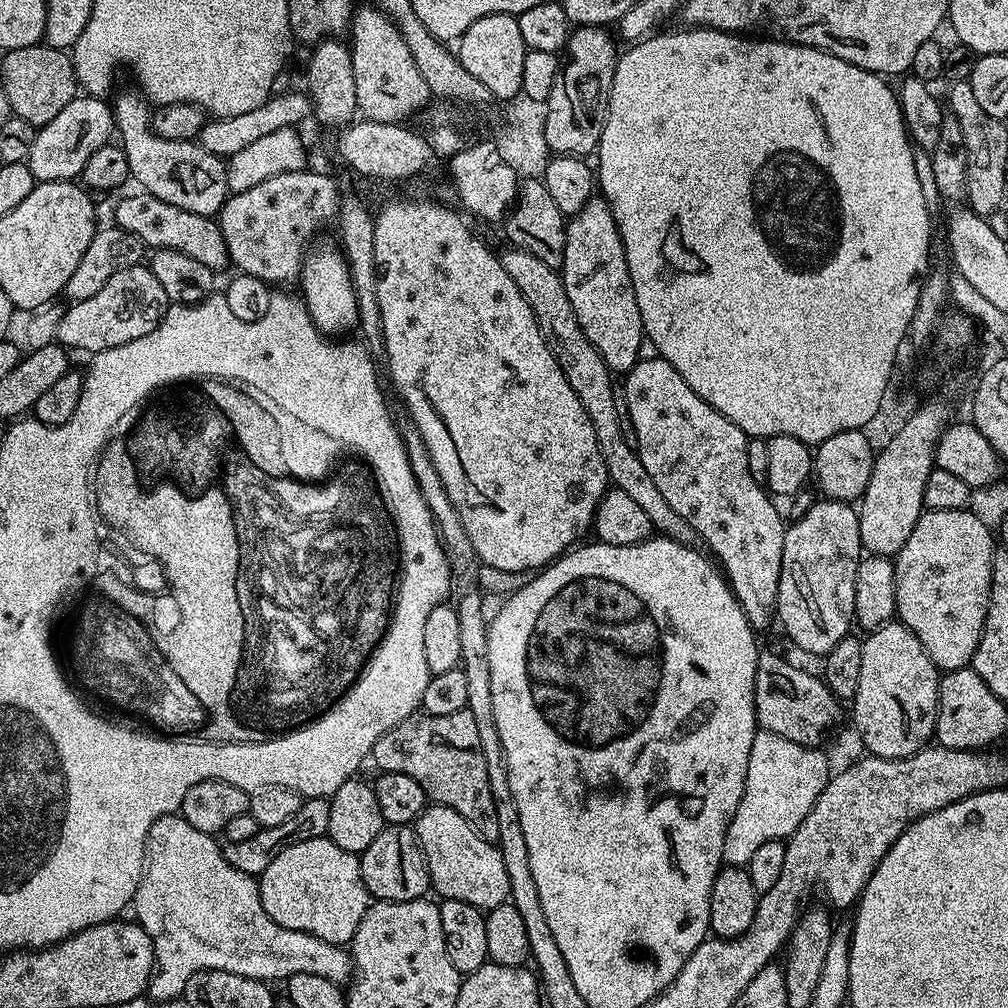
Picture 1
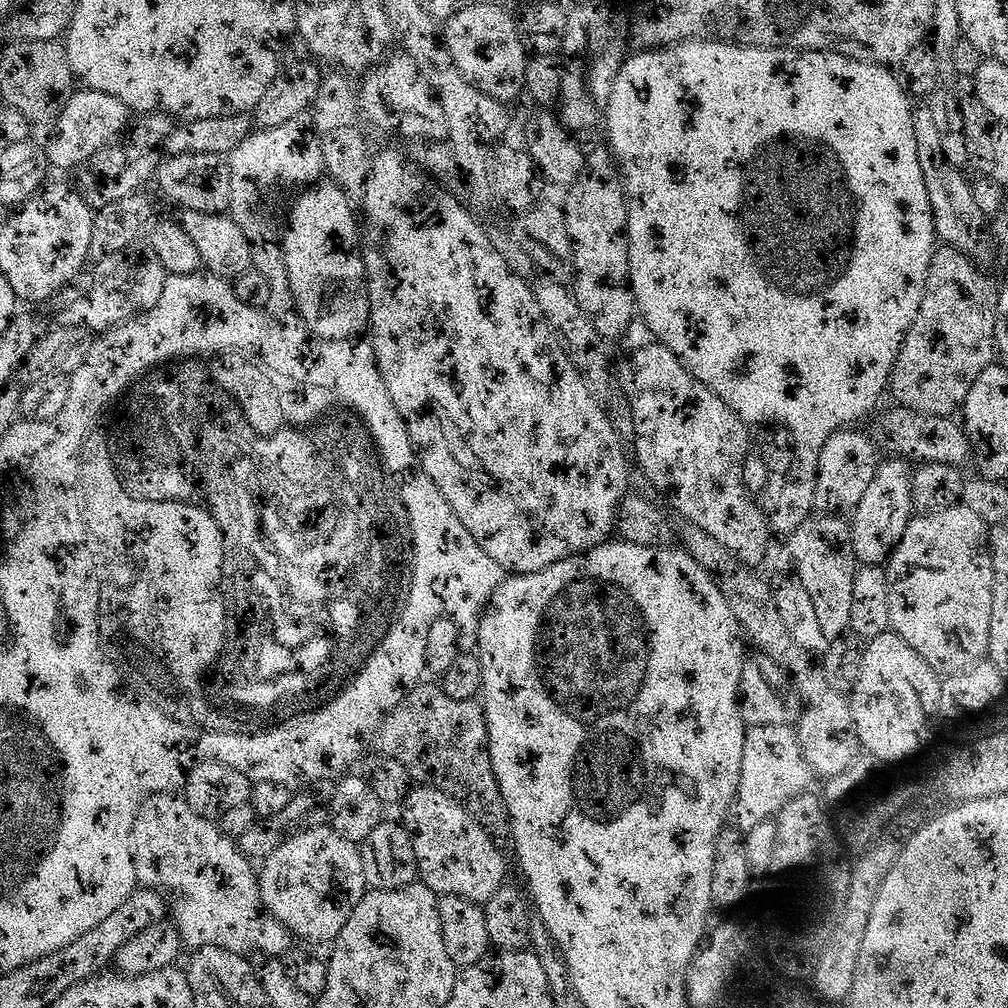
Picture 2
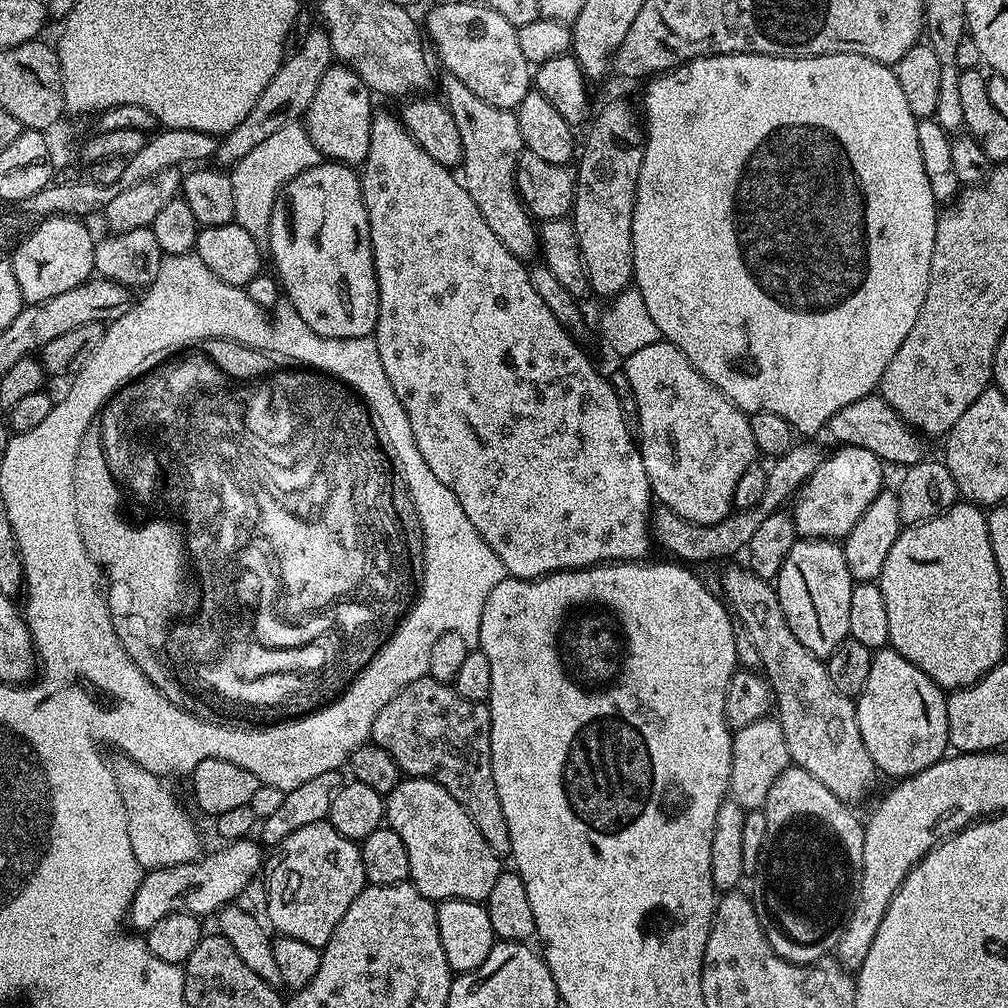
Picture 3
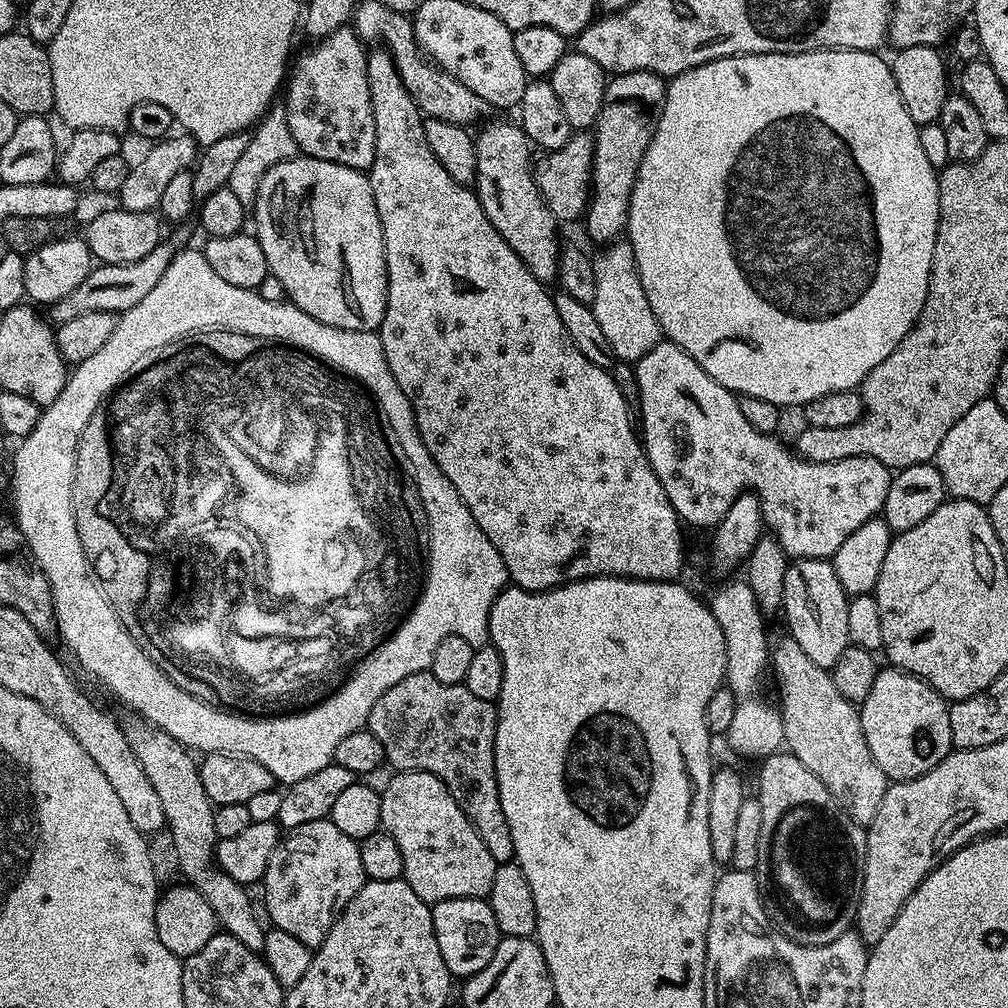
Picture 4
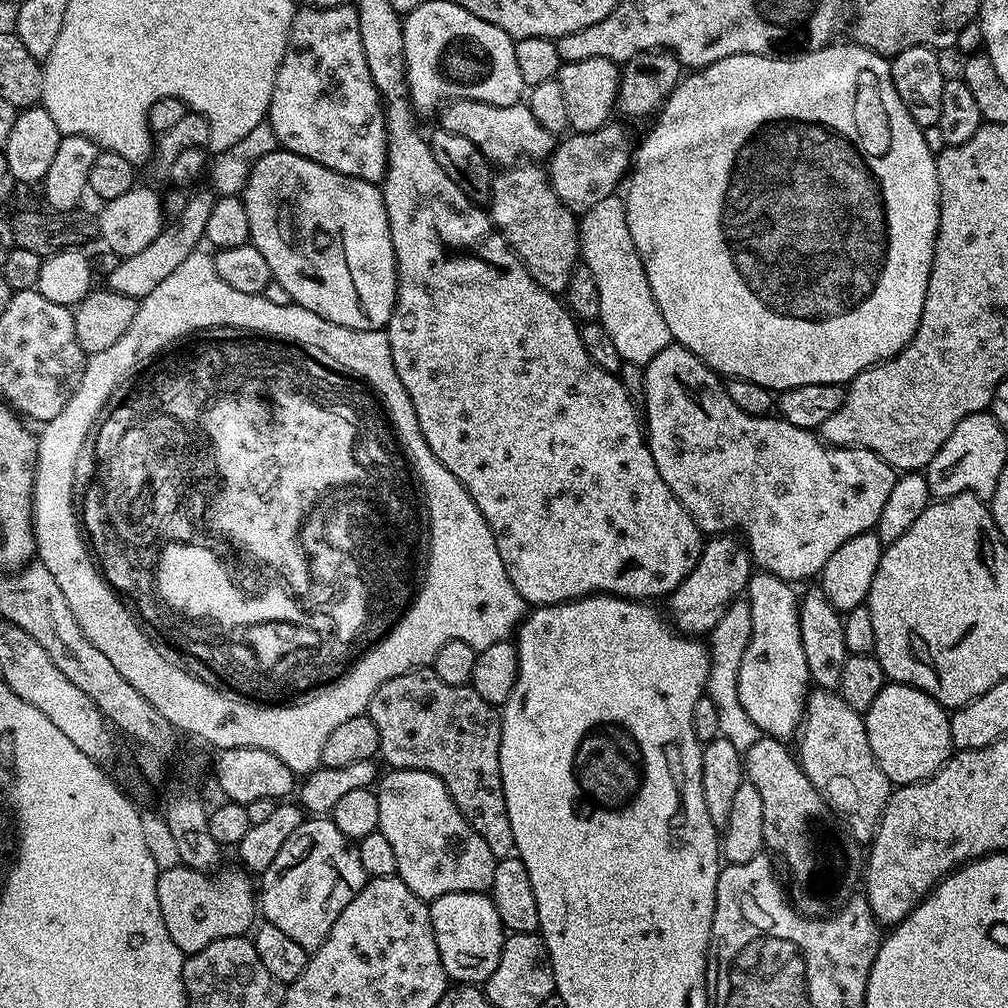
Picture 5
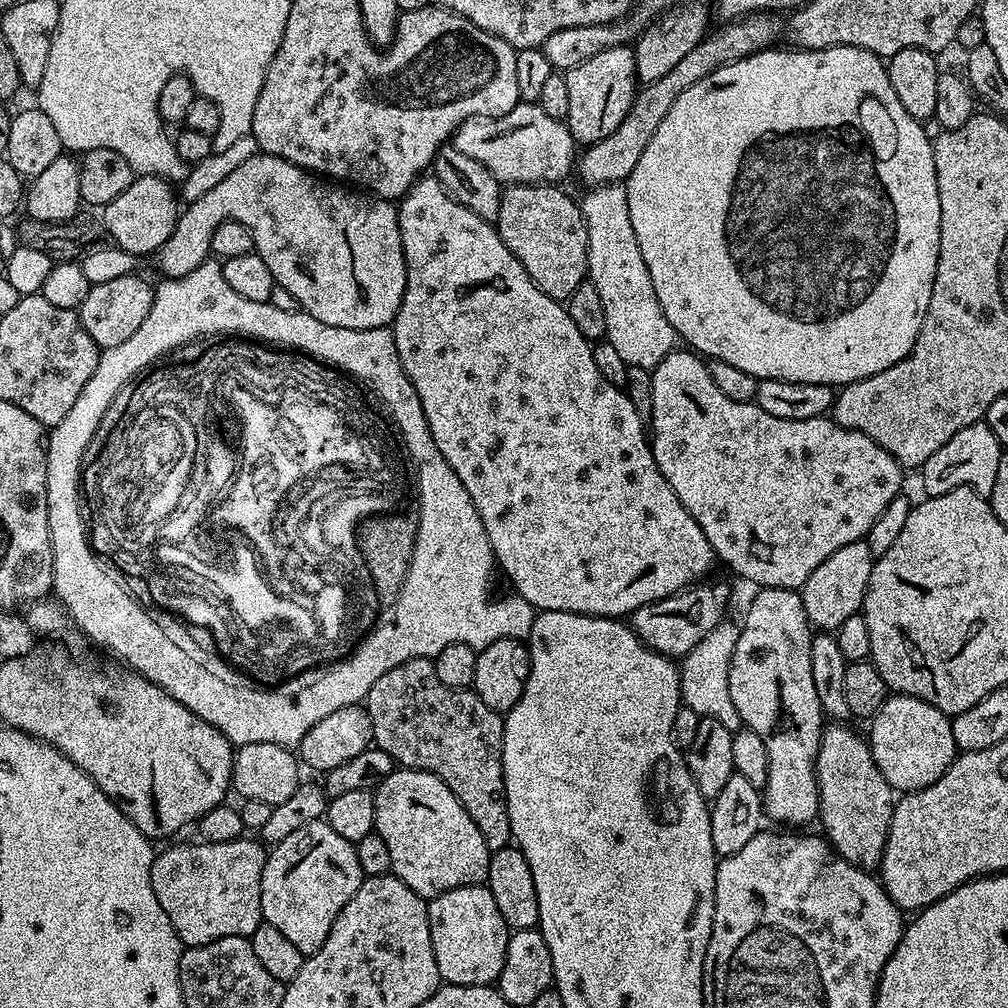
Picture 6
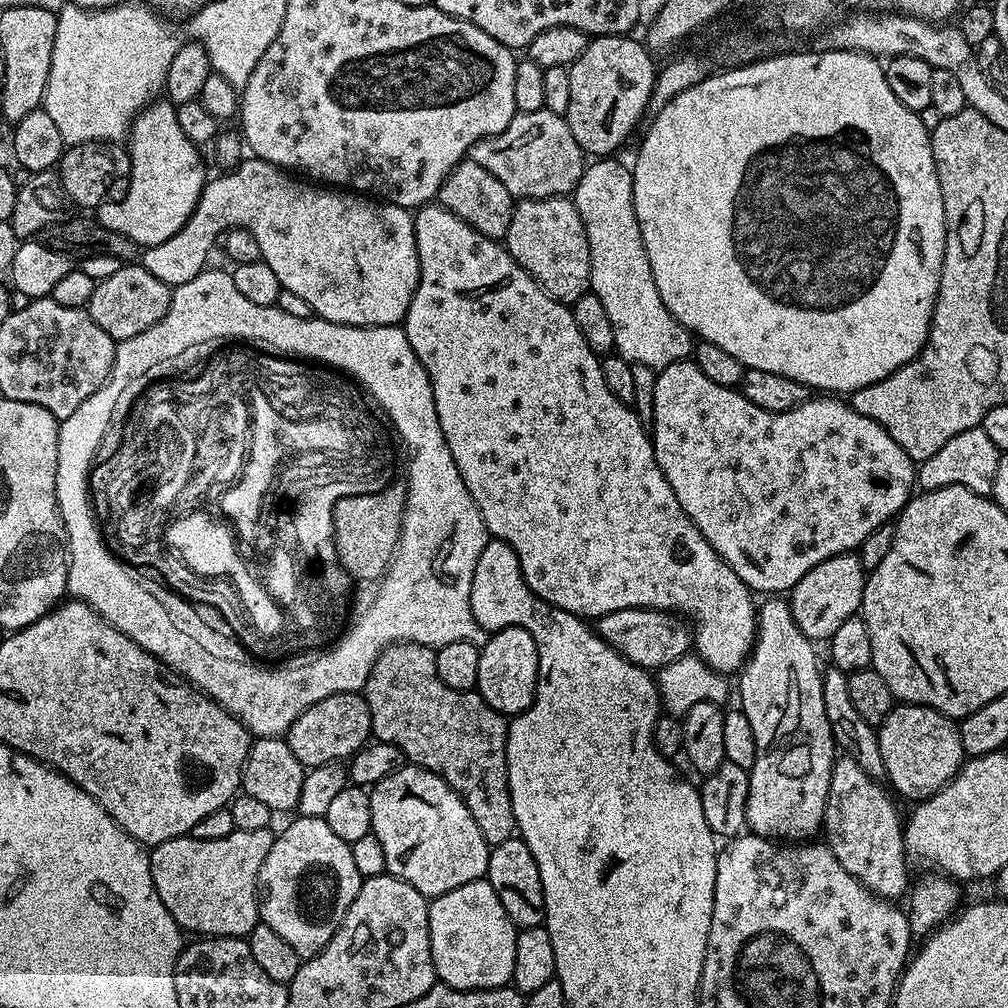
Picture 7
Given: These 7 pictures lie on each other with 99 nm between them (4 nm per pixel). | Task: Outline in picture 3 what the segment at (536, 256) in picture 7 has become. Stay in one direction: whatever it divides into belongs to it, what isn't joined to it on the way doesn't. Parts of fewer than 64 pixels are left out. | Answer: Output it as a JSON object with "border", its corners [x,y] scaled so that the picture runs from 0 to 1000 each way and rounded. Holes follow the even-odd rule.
{"border":[[[438,71],[435,83],[437,79],[437,87],[440,90],[438,102],[446,109],[458,137],[456,163],[460,167],[460,187],[466,196],[470,196],[474,212],[482,216],[482,224],[486,224],[486,228],[494,232],[494,240],[498,240],[498,244],[502,244],[502,248],[506,248],[506,252],[510,252],[515,258],[527,259],[534,250],[534,226],[528,211],[516,199],[516,192],[512,188],[512,158],[520,147],[512,112],[502,107],[486,105],[486,101],[474,97],[474,93],[470,93],[470,89],[466,89],[466,85],[459,83],[448,71]]]}

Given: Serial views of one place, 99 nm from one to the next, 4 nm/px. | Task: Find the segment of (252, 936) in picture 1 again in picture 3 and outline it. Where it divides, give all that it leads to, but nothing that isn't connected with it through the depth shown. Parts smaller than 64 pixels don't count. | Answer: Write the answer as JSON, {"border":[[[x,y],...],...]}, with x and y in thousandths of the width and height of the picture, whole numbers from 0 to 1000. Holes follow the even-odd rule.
{"border":[[[112,753],[109,761],[117,780],[117,788],[121,792],[121,800],[125,804],[129,840],[133,842],[133,851],[137,851],[140,862],[168,861],[198,852],[198,825],[194,822],[193,815],[187,811],[186,804],[159,775],[162,773],[133,754],[118,753]]]}

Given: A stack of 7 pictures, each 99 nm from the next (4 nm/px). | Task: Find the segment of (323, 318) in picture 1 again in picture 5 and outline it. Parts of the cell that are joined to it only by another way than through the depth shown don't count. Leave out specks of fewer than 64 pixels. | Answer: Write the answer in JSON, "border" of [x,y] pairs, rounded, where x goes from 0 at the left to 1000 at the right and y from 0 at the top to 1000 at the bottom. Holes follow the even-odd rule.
{"border":[[[273,149],[256,157],[247,171],[246,180],[242,183],[240,197],[244,212],[248,215],[248,240],[253,246],[260,248],[260,256],[264,256],[264,261],[268,263],[270,276],[276,280],[276,284],[284,288],[284,292],[288,292],[291,302],[308,308],[308,312],[315,312],[315,315],[323,315],[323,319],[331,319],[333,323],[343,323],[347,327],[375,329],[384,326],[393,303],[393,253],[391,240],[387,236],[387,216],[383,216],[383,200],[377,183],[335,173],[335,169],[327,169],[308,157],[300,157],[300,153]]]}

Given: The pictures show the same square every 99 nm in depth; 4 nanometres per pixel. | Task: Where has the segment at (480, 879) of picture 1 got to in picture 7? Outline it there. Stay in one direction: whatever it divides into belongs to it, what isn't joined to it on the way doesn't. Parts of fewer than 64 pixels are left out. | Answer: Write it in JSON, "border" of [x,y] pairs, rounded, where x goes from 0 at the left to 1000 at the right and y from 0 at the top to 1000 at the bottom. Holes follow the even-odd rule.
{"border":[[[402,760],[368,779],[367,812],[368,825],[375,835],[379,835],[379,843],[383,846],[384,868],[402,873],[422,891],[432,891],[454,879],[462,879],[462,875],[477,872],[484,864],[486,838],[478,831],[470,812],[466,812],[462,796],[454,792],[454,788],[439,772],[424,766],[422,762]]]}

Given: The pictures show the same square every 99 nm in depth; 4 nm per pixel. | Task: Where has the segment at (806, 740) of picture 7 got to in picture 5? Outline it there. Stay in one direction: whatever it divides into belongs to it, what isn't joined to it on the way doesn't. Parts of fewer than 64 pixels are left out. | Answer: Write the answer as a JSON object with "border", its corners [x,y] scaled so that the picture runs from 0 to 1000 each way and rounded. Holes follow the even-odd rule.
{"border":[[[747,566],[746,571],[742,575],[740,584],[740,594],[744,601],[744,641],[740,641],[740,649],[736,651],[736,661],[732,663],[732,692],[736,695],[736,701],[739,702],[740,708],[744,708],[744,716],[748,716],[748,720],[752,720],[755,727],[760,730],[769,730],[770,733],[781,735],[782,730],[789,731],[792,723],[795,721],[798,712],[798,700],[804,686],[804,672],[802,670],[802,662],[800,661],[800,648],[796,645],[796,625],[794,624],[794,596],[792,587],[789,587],[787,580],[783,576],[772,573],[768,569],[759,566]]]}

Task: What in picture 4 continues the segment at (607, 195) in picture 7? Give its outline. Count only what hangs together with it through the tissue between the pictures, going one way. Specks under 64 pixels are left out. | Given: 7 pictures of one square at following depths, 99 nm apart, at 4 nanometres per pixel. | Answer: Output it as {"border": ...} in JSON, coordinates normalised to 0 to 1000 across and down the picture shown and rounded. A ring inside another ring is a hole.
{"border":[[[612,237],[596,250],[599,251],[589,258],[593,292],[586,303],[587,311],[589,315],[593,315],[593,323],[597,323],[612,358],[630,359],[656,340],[655,320],[653,315],[649,315],[649,308],[645,308],[645,300],[641,300],[641,288],[637,288],[637,280],[633,276],[629,248],[622,237]]]}

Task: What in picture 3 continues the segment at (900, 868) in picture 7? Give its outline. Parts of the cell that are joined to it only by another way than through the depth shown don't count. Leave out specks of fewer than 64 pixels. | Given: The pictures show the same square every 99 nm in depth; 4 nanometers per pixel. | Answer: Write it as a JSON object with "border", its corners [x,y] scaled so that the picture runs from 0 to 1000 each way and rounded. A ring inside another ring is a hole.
{"border":[[[723,559],[714,571],[714,579],[718,582],[717,594],[724,602],[725,608],[732,616],[733,622],[748,637],[748,645],[752,645],[754,663],[766,682],[768,691],[768,706],[776,720],[776,728],[780,732],[782,753],[789,761],[800,764],[800,768],[808,768],[819,784],[823,784],[831,793],[838,796],[853,794],[861,786],[865,773],[871,770],[869,758],[863,752],[863,744],[855,736],[855,724],[851,724],[849,699],[846,691],[835,688],[823,677],[820,658],[814,652],[809,651],[792,633],[788,633],[788,625],[780,617],[780,609],[776,609],[776,597],[772,597],[769,582],[763,576],[752,573],[737,559]]]}

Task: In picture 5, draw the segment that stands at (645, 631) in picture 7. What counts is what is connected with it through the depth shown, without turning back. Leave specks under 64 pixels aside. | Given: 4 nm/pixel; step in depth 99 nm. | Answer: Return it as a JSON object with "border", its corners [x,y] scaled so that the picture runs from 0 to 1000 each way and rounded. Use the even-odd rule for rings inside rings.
{"border":[[[726,530],[707,531],[694,548],[687,568],[662,592],[662,610],[676,628],[688,633],[697,632],[697,627],[698,630],[706,628],[722,602],[739,590],[748,559],[743,545],[728,533]]]}

